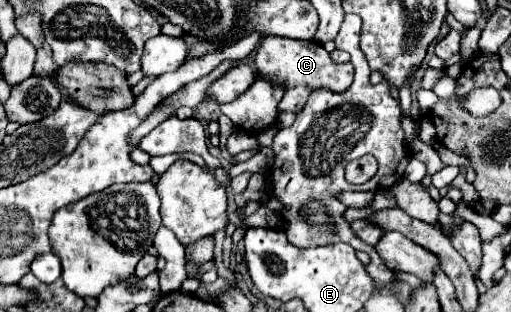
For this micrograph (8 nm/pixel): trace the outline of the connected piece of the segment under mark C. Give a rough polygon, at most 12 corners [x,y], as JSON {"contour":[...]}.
{"contour":[[269,35],[255,67],[285,83],[279,111],[299,113],[317,87],[337,93],[351,63],[333,63],[315,41]]}

